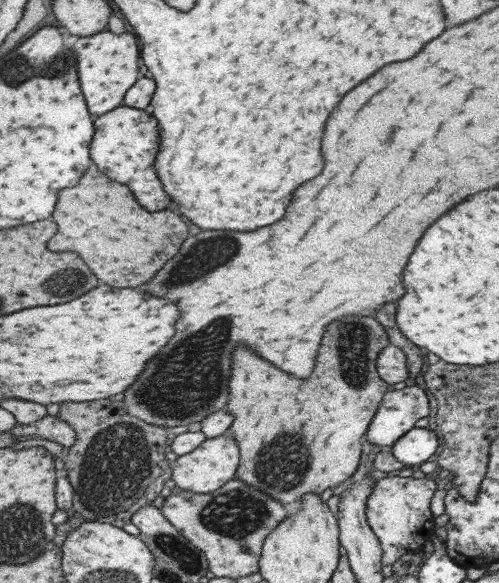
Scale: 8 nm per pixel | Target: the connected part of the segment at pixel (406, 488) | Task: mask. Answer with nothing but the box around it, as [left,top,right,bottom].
[365,476,436,566]

